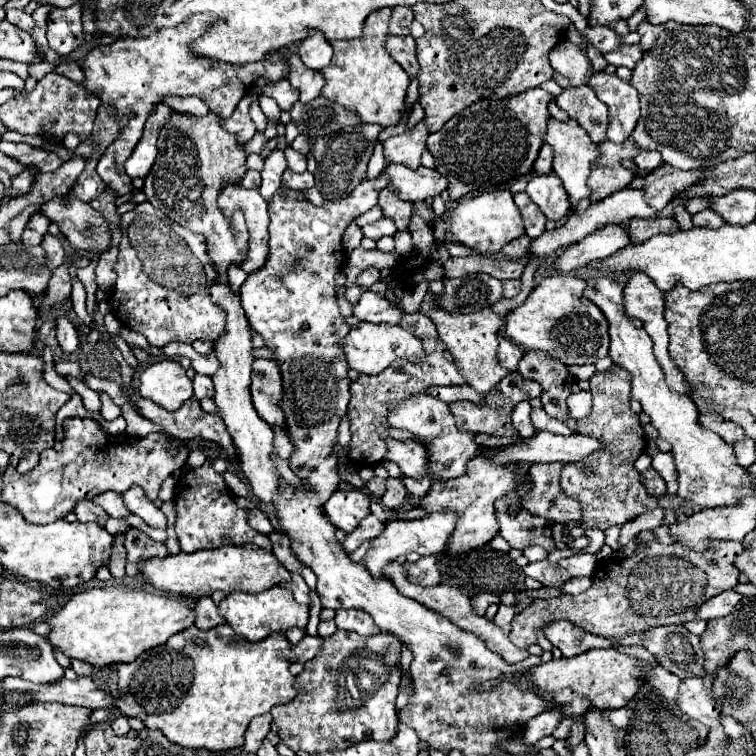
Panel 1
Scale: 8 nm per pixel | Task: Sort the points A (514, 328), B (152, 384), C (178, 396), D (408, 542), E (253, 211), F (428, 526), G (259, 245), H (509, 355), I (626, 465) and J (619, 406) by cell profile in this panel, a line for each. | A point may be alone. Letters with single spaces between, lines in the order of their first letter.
A
B C
D F
E G
H
I J

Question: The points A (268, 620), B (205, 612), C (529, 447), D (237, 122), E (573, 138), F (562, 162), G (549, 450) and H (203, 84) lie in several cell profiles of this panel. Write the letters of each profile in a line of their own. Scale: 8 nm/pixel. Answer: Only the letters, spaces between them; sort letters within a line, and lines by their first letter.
A
B
C G
D
E F
H

